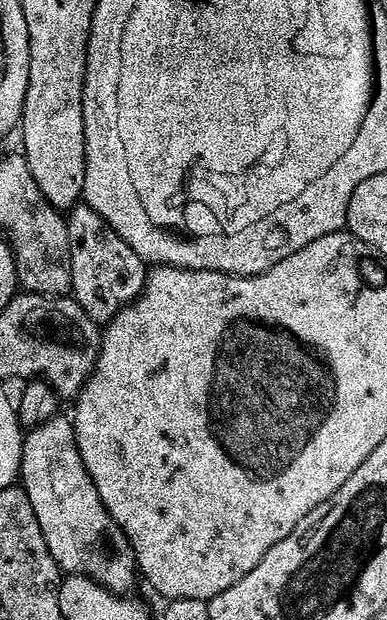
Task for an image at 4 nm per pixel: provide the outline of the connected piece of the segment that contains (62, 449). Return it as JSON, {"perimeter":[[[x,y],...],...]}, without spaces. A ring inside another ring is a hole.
{"perimeter":[[[71,417],[51,418],[46,420],[46,424],[38,424],[25,433],[19,481],[30,500],[30,508],[34,508],[34,516],[38,516],[38,528],[42,528],[42,536],[46,536],[46,548],[50,548],[50,556],[54,556],[61,571],[65,575],[81,574],[93,578],[115,594],[127,595],[131,591],[128,589],[138,582],[134,548],[114,516],[106,512],[106,504],[102,504],[102,496],[98,496],[98,488],[94,488],[90,472],[86,472],[86,464],[82,464]]]}

